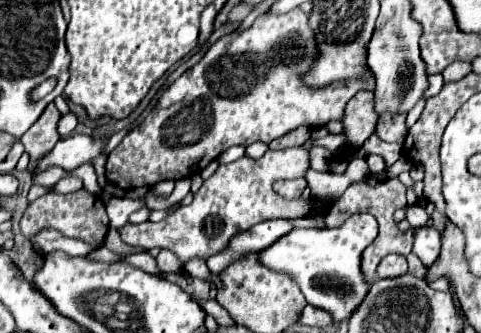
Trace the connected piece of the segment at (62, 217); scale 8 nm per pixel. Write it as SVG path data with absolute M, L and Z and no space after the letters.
M79 189L75 193L67 193L67 195L47 193L47 195L39 197L37 201L33 201L25 209L19 225L21 225L21 233L27 239L35 237L41 229L47 227L47 229L57 229L61 235L85 241L89 245L101 245L105 241L107 231L109 231L109 219L105 213L105 203L99 201L95 195L91 195L85 189Z

